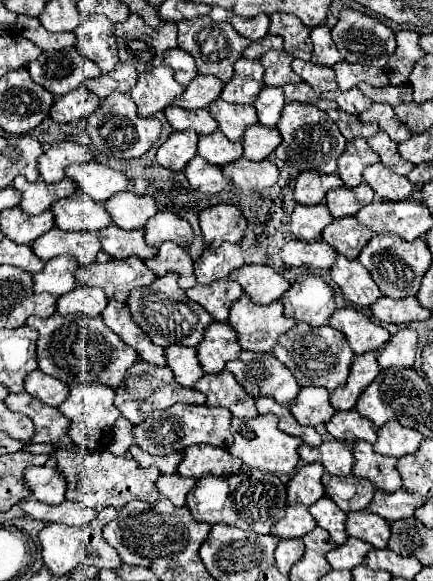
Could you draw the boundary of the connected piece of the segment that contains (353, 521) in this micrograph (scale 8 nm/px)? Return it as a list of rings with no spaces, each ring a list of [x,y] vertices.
[[[369,509],[347,513],[347,523],[345,525],[347,525],[347,533],[351,537],[363,539],[363,541],[371,543],[375,549],[387,547],[387,541],[391,537],[389,523],[383,517],[371,513]]]

